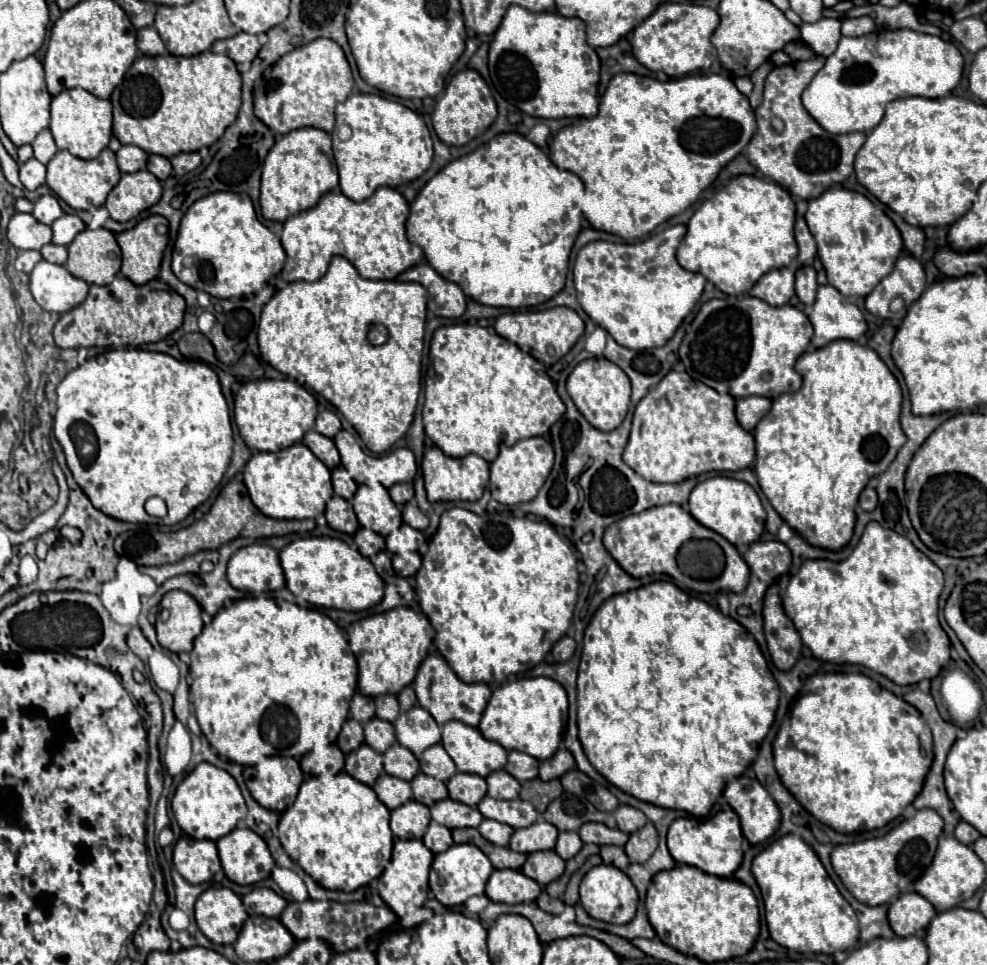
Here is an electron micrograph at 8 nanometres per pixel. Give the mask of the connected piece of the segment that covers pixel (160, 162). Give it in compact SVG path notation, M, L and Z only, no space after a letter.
M152 154L148 156L148 170L158 178L158 180L166 180L168 176L172 176L172 164L168 158Z

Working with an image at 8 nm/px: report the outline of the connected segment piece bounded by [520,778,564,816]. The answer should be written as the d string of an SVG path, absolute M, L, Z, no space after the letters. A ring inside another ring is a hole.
M534 778L534 780L528 780L528 782L522 782L522 792L520 792L520 798L534 804L534 808L538 808L538 814L542 816L542 812L546 810L546 806L558 798L562 794L562 786L560 786L560 780L540 780L540 778Z

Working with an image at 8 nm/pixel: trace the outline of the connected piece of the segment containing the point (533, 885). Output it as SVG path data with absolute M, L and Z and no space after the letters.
M494 870L486 882L486 896L492 902L518 904L536 900L540 894L540 884L524 876L520 870Z

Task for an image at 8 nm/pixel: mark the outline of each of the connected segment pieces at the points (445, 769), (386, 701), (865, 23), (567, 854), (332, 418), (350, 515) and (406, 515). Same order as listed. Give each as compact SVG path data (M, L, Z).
M434 744L420 756L420 770L428 776L446 782L450 776L456 774L456 764L440 744Z
M386 694L386 696L376 696L374 698L376 702L376 716L382 718L382 720L388 720L388 722L394 722L400 714L400 708L398 708L398 700L394 694Z
M869 16L842 20L841 34L843 36L864 36L866 32L872 32L872 30L874 30L874 22Z
M560 832L558 834L558 842L556 842L556 848L554 850L564 860L572 858L580 848L582 848L582 840L580 840L580 836L576 832Z
M322 410L318 416L316 416L316 430L328 438L334 438L338 432L340 432L340 420L334 412L330 410Z
M332 496L326 504L326 520L328 524L338 530L338 532L346 532L346 534L354 534L358 530L358 520L354 516L354 510L350 506L348 500L340 498L340 496Z
M414 500L406 502L402 506L402 518L404 518L406 524L410 524L416 530L426 530L428 528L428 518L420 512L420 508L418 508L418 504Z

